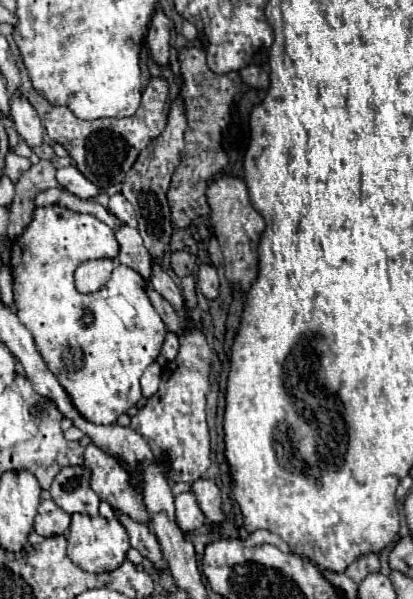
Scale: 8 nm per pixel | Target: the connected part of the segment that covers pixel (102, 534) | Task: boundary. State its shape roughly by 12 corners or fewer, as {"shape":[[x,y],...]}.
{"shape":[[71,515],[69,559],[89,573],[117,569],[129,535],[119,519]]}

